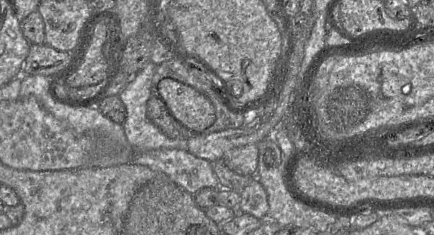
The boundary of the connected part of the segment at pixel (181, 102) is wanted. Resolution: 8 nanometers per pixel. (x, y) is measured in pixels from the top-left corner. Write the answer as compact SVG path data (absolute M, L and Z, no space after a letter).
M172 78L157 85L158 96L168 105L174 119L193 132L204 132L216 120L212 102L195 88Z

